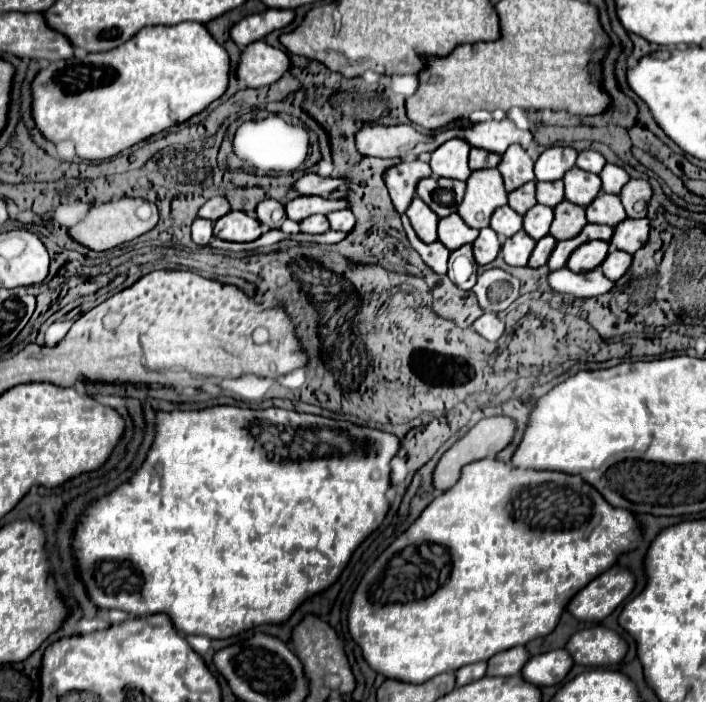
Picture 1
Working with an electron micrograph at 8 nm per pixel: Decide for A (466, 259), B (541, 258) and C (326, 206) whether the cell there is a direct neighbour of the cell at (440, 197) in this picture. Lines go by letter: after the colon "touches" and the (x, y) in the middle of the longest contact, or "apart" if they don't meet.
A: apart
B: apart
C: apart

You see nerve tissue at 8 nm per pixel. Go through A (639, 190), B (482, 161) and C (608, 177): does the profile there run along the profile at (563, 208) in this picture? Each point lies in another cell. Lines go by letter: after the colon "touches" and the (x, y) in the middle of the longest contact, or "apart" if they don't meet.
A: apart
B: apart
C: apart

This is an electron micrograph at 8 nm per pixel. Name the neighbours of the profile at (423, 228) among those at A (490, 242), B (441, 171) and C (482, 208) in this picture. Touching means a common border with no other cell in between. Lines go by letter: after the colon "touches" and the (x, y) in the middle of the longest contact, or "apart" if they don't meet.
A: apart
B: apart
C: apart

